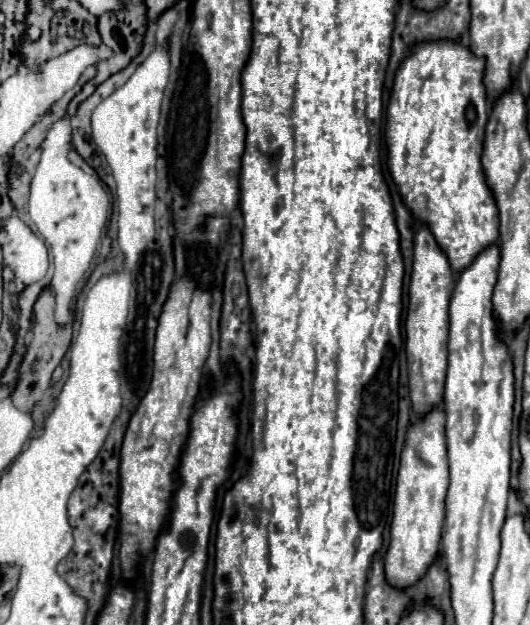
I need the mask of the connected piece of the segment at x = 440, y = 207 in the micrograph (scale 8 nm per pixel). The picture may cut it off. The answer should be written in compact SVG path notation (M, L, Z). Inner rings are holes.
M438 40L438 42L426 42L426 44L416 44L412 48L412 54L400 64L398 72L396 72L396 80L394 80L394 90L390 96L390 104L388 104L388 116L386 116L386 144L388 144L388 172L404 200L404 206L410 210L412 218L416 222L422 222L430 228L436 244L442 248L442 252L448 256L448 262L452 266L454 272L462 272L466 270L474 256L478 256L484 248L488 248L490 244L498 242L498 208L494 204L494 198L486 186L484 180L484 172L482 172L482 164L480 164L480 156L482 156L482 142L484 142L484 128L488 122L488 98L486 98L486 88L482 84L482 72L484 72L484 60L476 58L468 48L460 46L458 42L452 40Z

